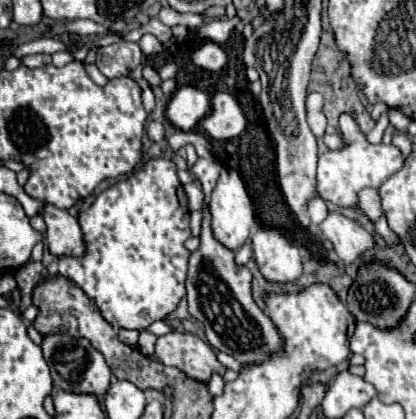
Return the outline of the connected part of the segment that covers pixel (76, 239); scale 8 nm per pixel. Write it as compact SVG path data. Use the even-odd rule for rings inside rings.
M43 203L43 219L47 225L49 251L53 255L83 255L85 243L75 217L67 209L59 209L53 203Z

